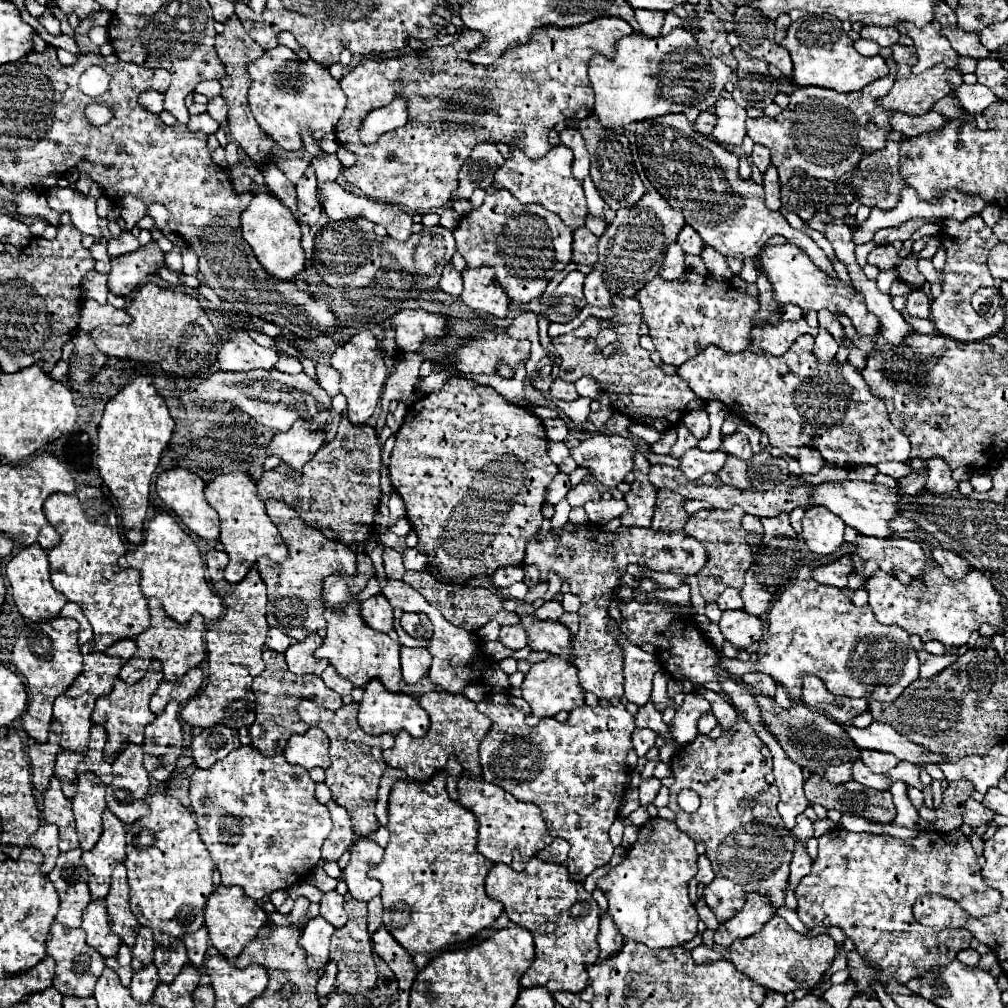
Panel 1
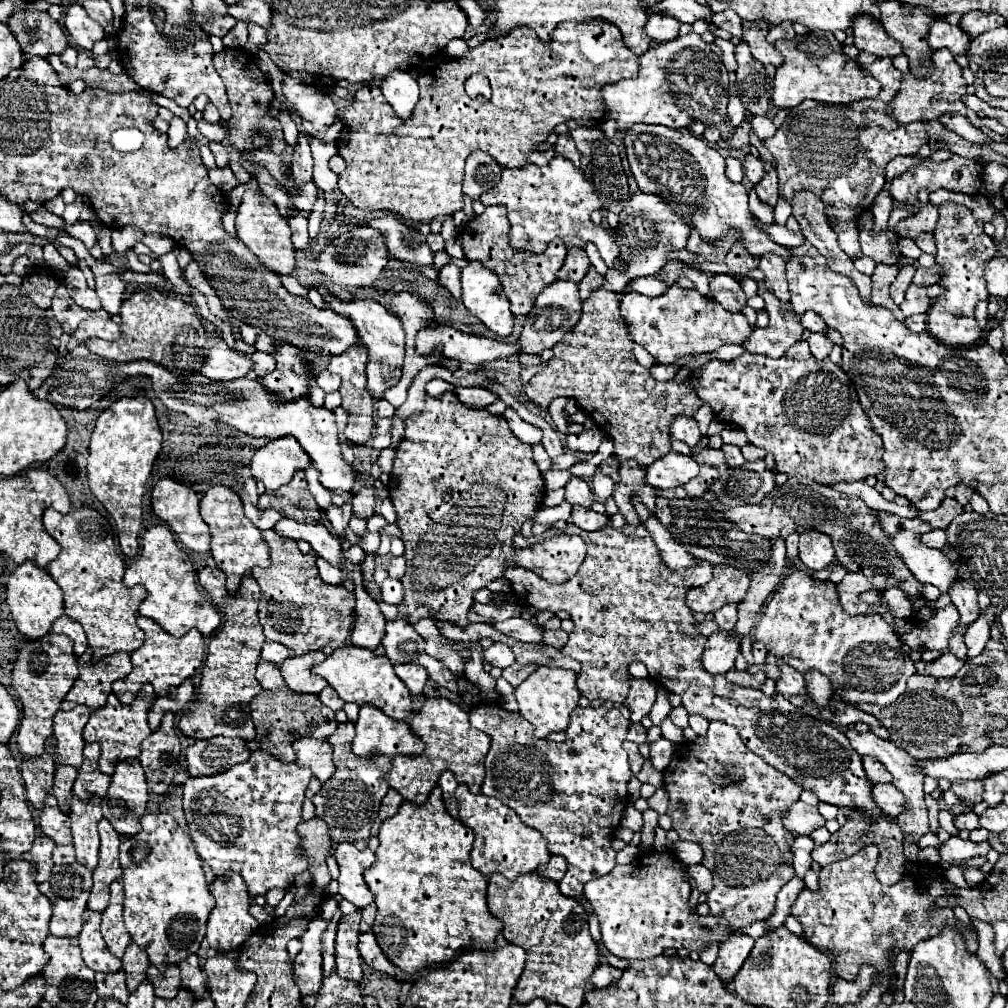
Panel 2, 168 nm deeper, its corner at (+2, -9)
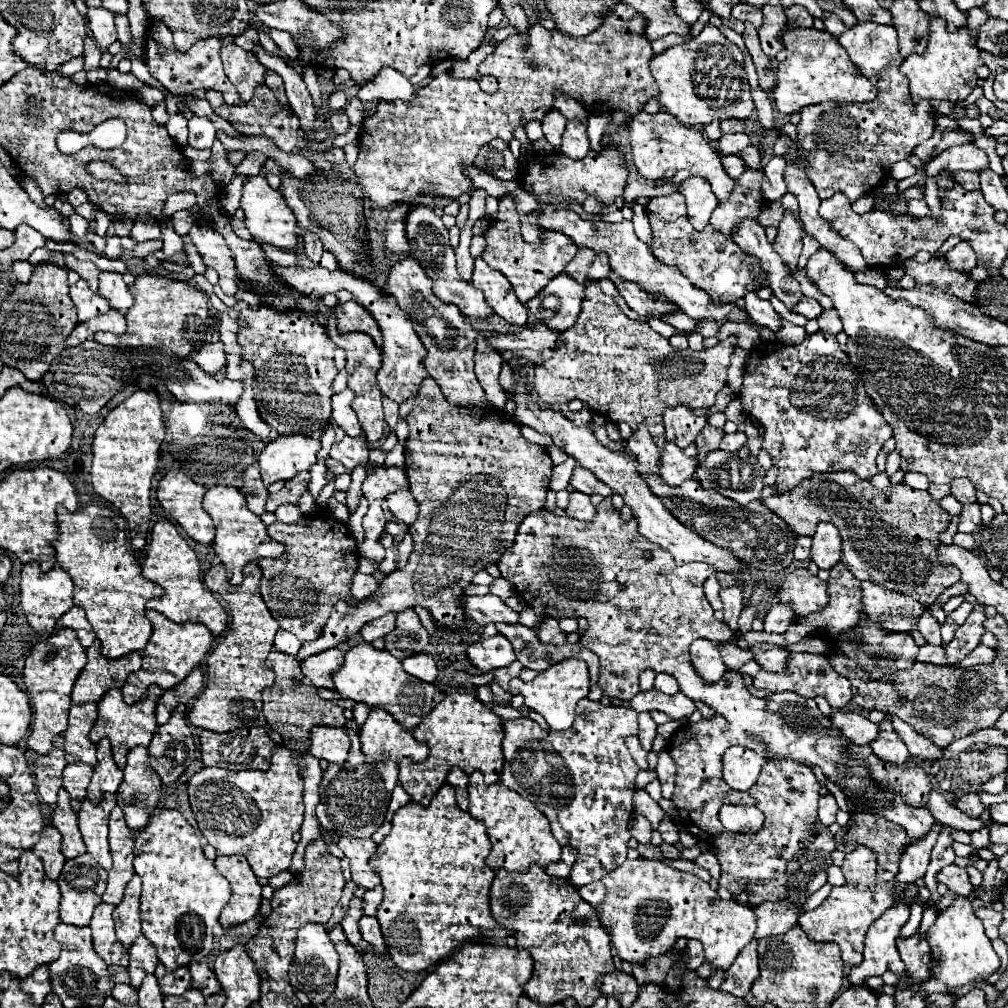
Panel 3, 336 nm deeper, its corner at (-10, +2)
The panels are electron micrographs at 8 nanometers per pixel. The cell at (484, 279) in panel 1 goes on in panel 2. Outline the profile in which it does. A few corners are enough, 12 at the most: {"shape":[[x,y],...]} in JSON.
{"shape":[[480,262],[462,270],[462,302],[500,338],[514,316],[498,276]]}

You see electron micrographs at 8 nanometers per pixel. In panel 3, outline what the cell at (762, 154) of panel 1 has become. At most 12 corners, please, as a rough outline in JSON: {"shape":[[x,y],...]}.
{"shape":[[756,145],[740,153],[746,167],[762,169],[762,155]]}

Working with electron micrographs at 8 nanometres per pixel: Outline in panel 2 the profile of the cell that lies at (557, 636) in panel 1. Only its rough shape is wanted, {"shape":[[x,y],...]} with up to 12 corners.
{"shape":[[524,618],[490,620],[520,642],[540,642],[542,628]]}

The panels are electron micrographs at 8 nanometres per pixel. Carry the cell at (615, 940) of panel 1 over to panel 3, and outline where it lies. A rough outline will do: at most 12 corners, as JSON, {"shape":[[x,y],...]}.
{"shape":[[612,971],[598,979],[604,995],[614,995],[624,1007],[636,999],[632,973]]}

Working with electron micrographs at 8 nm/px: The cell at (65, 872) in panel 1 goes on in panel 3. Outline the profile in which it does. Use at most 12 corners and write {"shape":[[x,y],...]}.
{"shape":[[88,853],[58,877],[62,923],[88,925],[108,879]]}

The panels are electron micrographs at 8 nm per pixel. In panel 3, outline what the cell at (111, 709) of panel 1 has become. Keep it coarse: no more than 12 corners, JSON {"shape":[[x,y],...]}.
{"shape":[[120,689],[98,703],[90,739],[148,747],[158,727],[156,701],[126,705]]}

